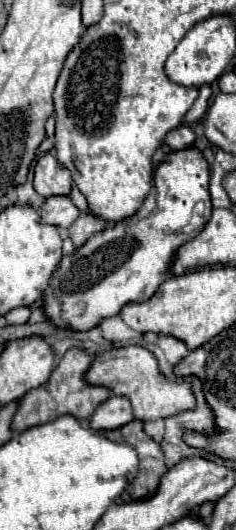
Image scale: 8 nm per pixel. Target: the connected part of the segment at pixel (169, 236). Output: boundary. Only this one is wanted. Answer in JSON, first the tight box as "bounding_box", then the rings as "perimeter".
{"bounding_box":[45,149,209,331],"perimeter":[[[185,149],[185,151],[173,151],[163,165],[157,165],[155,179],[153,179],[153,191],[141,209],[131,217],[123,219],[105,231],[95,233],[81,249],[77,249],[73,255],[63,257],[59,269],[53,273],[49,287],[45,289],[45,315],[51,323],[57,327],[71,327],[75,331],[87,331],[95,325],[99,325],[103,319],[113,317],[119,313],[119,309],[127,303],[139,303],[147,301],[157,287],[173,277],[171,265],[177,257],[177,251],[183,243],[189,241],[185,233],[185,225],[191,221],[191,211],[197,201],[209,201],[209,165],[203,159],[199,149]]]}

